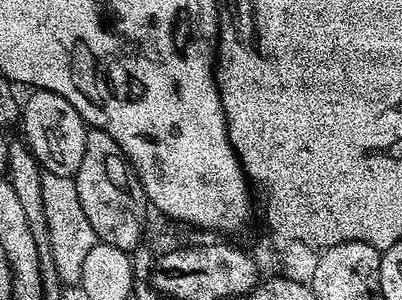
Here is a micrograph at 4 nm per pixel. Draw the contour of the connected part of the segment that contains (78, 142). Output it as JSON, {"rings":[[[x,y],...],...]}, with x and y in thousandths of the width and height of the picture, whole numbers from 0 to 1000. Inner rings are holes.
{"rings":[[[82,300],[80,317],[55,343],[55,397],[70,407],[65,473],[85,497],[90,530],[102,560],[124,580],[187,587],[194,550],[204,550],[204,523],[214,497],[214,413],[209,397],[164,337],[164,323],[144,323],[132,303]]]}

